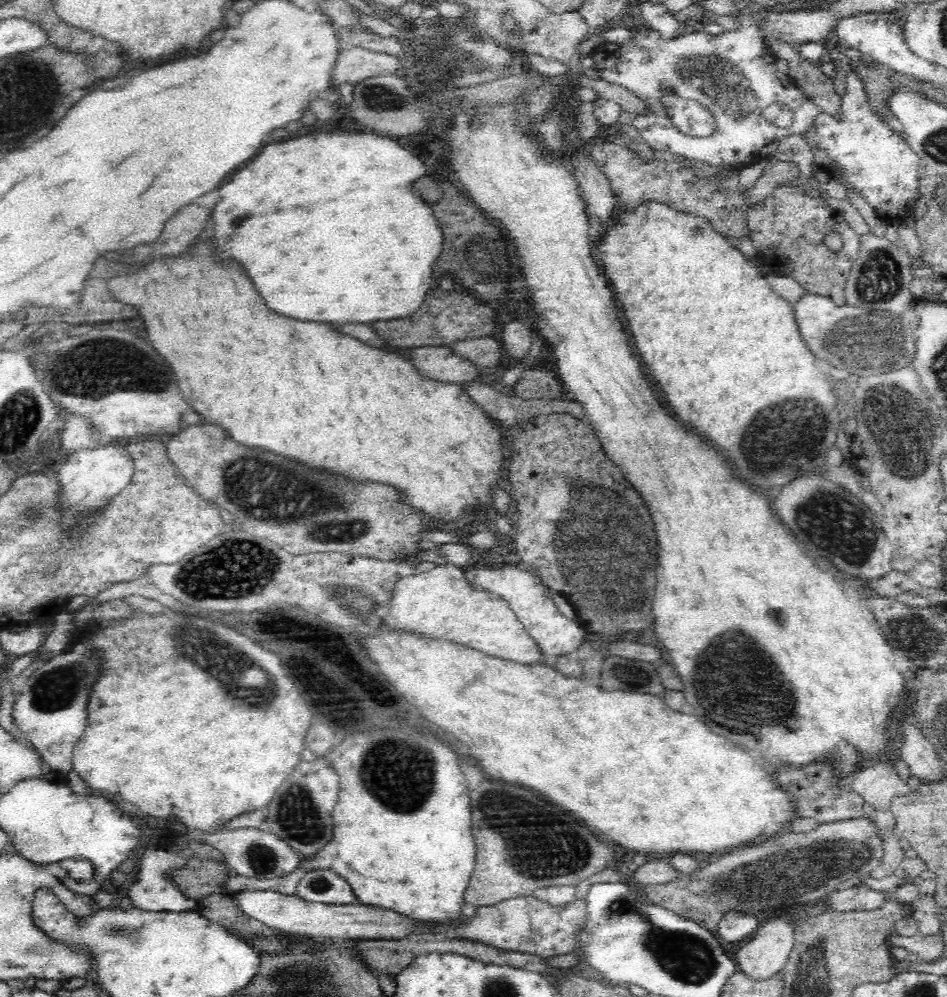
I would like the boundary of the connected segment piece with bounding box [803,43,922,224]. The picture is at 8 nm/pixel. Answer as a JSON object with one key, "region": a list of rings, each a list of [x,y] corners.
{"region":[[[838,43],[827,58],[833,62],[840,62],[842,69],[846,71],[847,89],[842,100],[844,118],[842,121],[836,121],[830,114],[820,112],[815,116],[812,127],[803,136],[811,149],[823,150],[831,161],[836,162],[836,166],[833,167],[826,164],[825,160],[819,160],[820,164],[826,165],[832,172],[840,169],[844,175],[842,182],[846,181],[854,186],[888,224],[898,224],[904,215],[914,212],[918,202],[918,173],[922,166],[920,158],[910,149],[903,134],[882,123],[869,109],[861,80],[849,66],[850,53],[847,49]]]}

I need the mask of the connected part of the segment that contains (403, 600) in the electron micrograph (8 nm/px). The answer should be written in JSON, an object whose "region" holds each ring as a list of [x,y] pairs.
{"region":[[[450,563],[437,565],[429,571],[401,578],[394,587],[392,598],[385,609],[388,622],[396,622],[396,626],[410,626],[410,630],[422,630],[424,634],[436,634],[436,638],[452,638],[454,642],[472,646],[476,650],[484,650],[484,653],[498,658],[520,663],[540,663],[544,656],[536,640],[527,632],[527,628],[519,620],[512,607],[504,597],[490,592],[490,590],[478,590],[466,578],[461,567]]]}

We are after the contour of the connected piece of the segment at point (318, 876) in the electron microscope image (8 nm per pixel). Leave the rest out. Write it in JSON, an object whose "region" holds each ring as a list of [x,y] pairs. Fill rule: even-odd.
{"region":[[[334,869],[308,870],[297,884],[295,896],[302,900],[326,905],[358,903],[352,886]]]}

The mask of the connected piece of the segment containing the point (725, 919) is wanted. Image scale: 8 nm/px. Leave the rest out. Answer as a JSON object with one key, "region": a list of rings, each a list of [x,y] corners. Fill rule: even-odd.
{"region":[[[732,909],[721,916],[717,926],[717,934],[726,942],[738,942],[748,934],[752,934],[759,926],[758,918],[746,911]]]}

